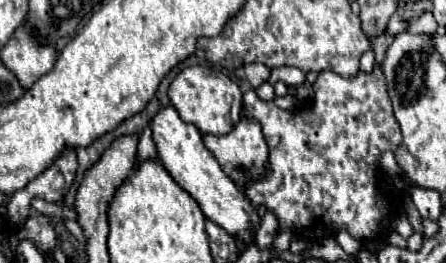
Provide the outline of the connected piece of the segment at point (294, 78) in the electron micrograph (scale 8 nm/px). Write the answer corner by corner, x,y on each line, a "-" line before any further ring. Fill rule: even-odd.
281,66
281,68
275,68
269,76
271,84
275,82
285,82
287,86
299,86
305,82
305,74
299,70
299,68
293,68
293,66

